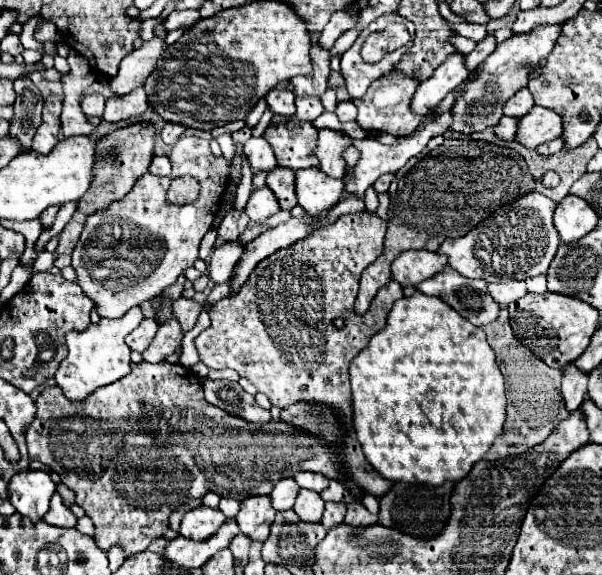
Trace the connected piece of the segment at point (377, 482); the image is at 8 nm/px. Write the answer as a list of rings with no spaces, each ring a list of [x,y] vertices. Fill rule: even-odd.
[[[131,363],[131,373],[109,387],[93,393],[85,401],[69,401],[61,395],[57,385],[47,387],[37,399],[37,415],[27,429],[27,447],[33,461],[41,461],[61,477],[61,483],[75,491],[75,503],[91,517],[95,525],[95,543],[103,551],[111,545],[121,545],[125,555],[131,557],[149,547],[149,543],[163,535],[167,517],[171,511],[193,499],[203,499],[205,493],[213,491],[219,497],[231,497],[243,501],[253,495],[269,495],[271,487],[299,471],[313,471],[325,477],[337,475],[337,459],[349,463],[353,479],[359,487],[365,487],[371,495],[383,497],[393,481],[383,479],[365,459],[357,441],[345,439],[349,451],[337,455],[329,447],[317,447],[317,439],[289,427],[281,421],[271,423],[249,423],[227,415],[219,407],[205,401],[201,379],[183,365],[173,363]]]

